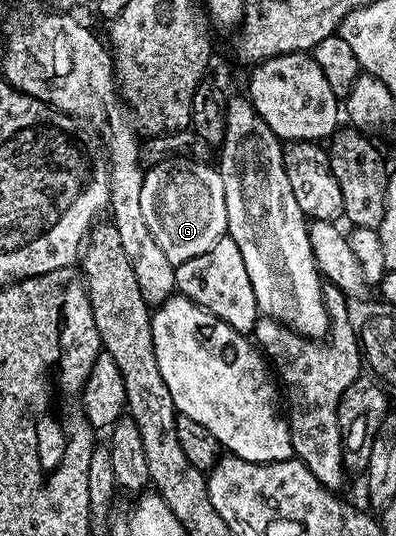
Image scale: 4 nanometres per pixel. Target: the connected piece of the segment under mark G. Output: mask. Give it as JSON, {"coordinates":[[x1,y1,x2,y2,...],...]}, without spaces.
{"coordinates":[[189,157,165,159,144,173,141,212,145,215,145,224,149,224,149,232,153,232,153,240,161,244,161,252,176,264,209,252,227,232,225,188,218,169]]}

